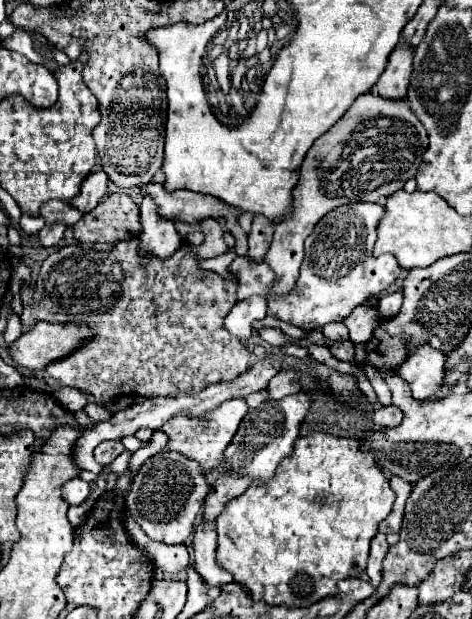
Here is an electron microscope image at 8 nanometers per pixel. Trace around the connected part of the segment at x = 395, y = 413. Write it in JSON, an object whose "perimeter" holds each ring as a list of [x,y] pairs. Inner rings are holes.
{"perimeter":[[[395,405],[379,407],[379,409],[375,409],[371,419],[379,427],[397,427],[401,423],[401,419],[403,419],[403,411],[399,407],[395,407]]]}

